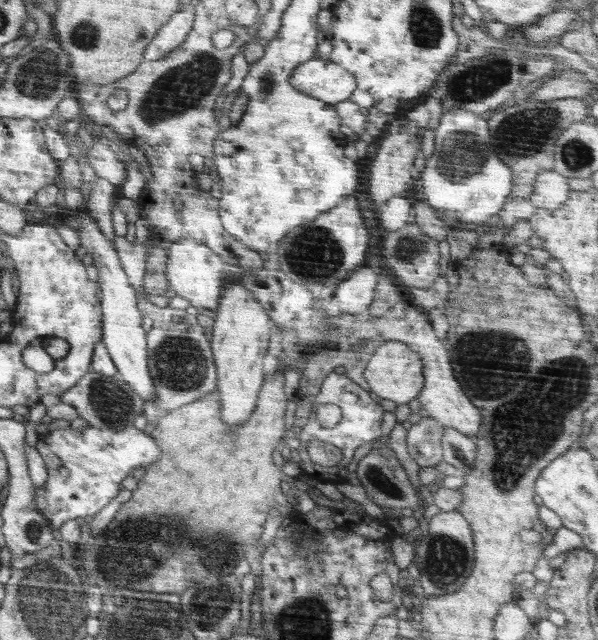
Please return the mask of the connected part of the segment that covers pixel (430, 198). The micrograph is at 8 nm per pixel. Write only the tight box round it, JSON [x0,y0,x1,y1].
[421,109,513,223]

